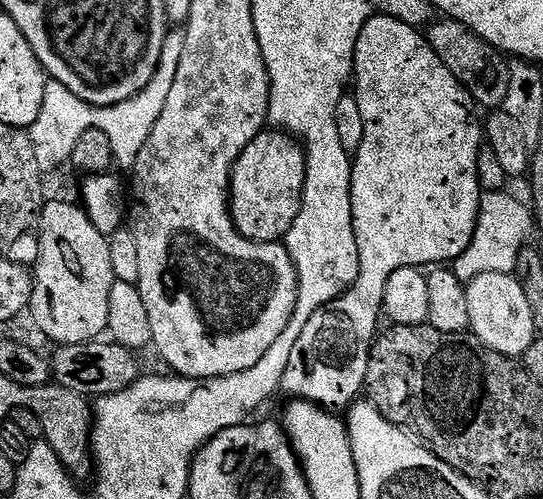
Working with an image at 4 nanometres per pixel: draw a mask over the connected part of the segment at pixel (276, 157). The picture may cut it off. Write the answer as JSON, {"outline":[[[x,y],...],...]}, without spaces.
{"outline":[[[263,130],[239,154],[229,179],[229,213],[239,234],[260,244],[284,241],[291,222],[299,218],[306,178],[304,147],[280,130]]]}

